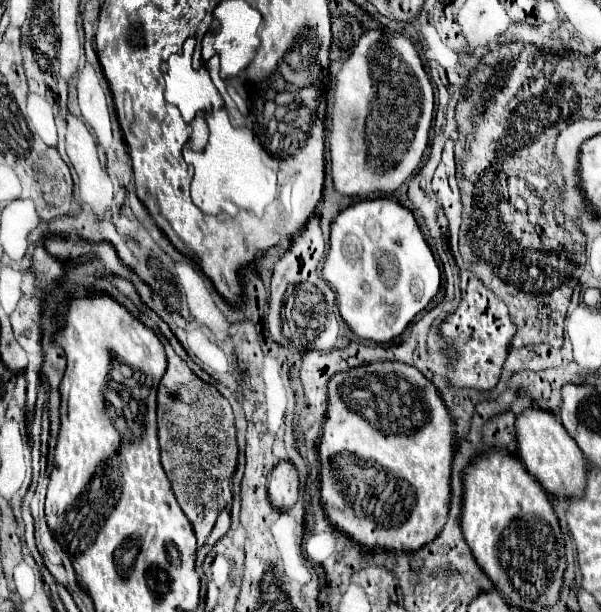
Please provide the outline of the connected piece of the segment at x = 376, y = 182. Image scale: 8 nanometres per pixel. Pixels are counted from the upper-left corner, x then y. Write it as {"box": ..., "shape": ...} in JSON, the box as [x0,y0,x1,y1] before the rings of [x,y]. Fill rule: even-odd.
{"box":[330,30,434,198],"shape":[[[366,30],[336,80],[336,124],[330,130],[330,168],[334,188],[348,198],[392,196],[420,166],[434,116],[434,90],[420,52],[406,36]]]}

